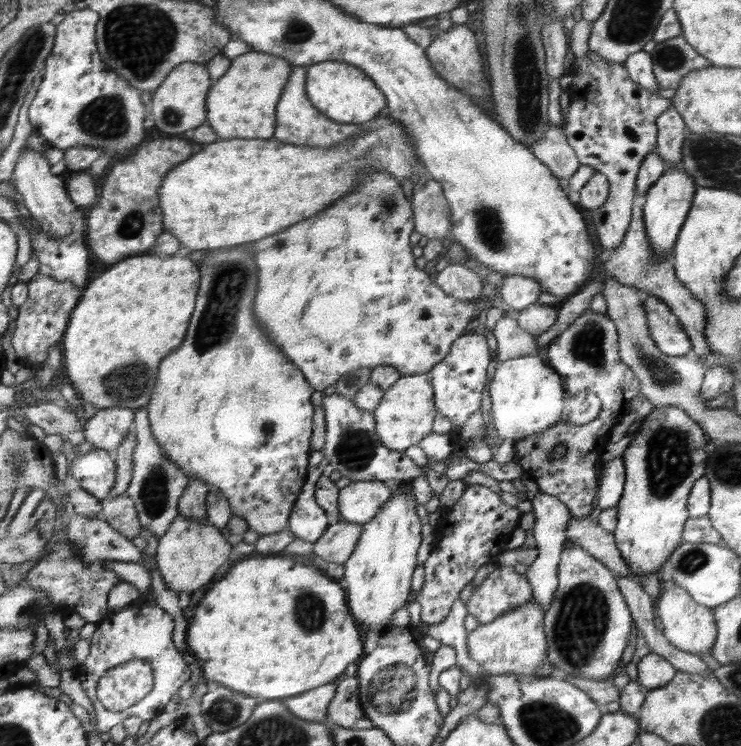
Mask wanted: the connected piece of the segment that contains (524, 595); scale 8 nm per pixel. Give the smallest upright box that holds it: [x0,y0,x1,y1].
[466,564,533,624]

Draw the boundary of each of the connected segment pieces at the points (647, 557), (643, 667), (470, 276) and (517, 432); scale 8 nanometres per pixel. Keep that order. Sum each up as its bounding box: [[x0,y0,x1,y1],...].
[[612,404,710,578],[637,653,678,689],[436,264,484,302],[490,354,602,441]]

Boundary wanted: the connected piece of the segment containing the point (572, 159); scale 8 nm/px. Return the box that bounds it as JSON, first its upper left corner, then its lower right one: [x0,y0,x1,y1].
[530,124,581,179]

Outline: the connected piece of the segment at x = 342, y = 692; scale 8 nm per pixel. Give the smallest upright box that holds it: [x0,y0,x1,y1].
[327,676,365,728]

